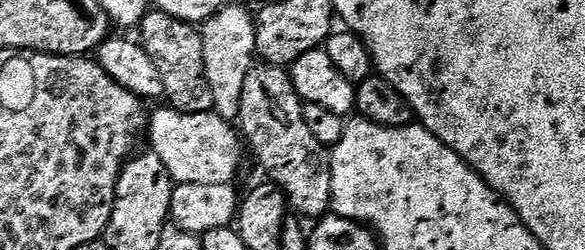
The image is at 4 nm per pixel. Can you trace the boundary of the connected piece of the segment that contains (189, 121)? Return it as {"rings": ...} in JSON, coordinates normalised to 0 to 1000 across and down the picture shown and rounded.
{"rings":[[[279,428],[253,484],[253,564],[258,608],[267,612],[301,740],[318,732],[398,736],[410,676],[414,552],[391,488],[369,448],[308,452]]]}

